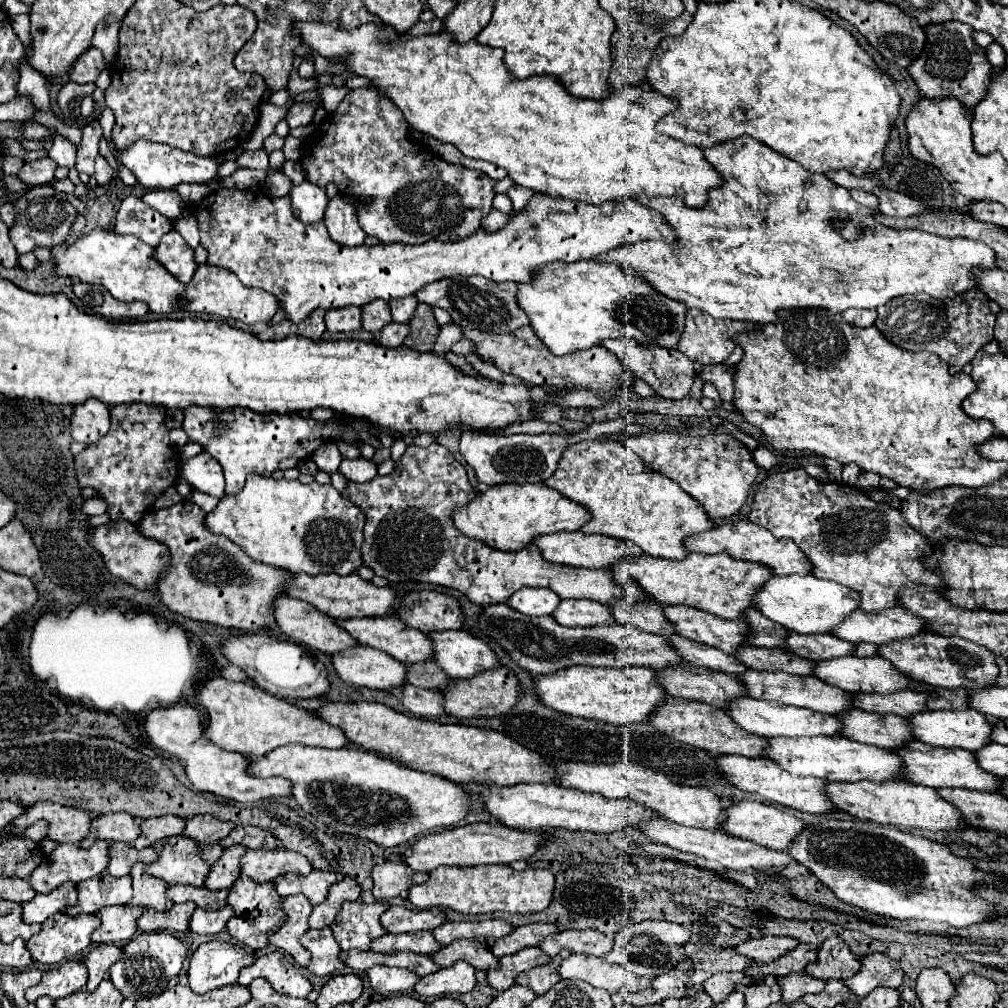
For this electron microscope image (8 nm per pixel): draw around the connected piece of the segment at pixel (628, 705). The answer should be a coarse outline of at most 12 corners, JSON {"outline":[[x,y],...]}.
{"outline":[[642,666],[534,676],[536,698],[608,724],[648,722],[666,698]]}

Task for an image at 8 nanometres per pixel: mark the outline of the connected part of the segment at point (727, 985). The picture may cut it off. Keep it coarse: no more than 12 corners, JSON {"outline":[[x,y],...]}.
{"outline":[[744,972],[718,974],[704,982],[714,1004],[722,1002],[736,984],[752,980]]}

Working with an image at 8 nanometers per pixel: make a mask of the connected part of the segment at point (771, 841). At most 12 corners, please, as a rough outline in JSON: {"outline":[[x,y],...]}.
{"outline":[[772,804],[726,808],[720,828],[764,848],[786,850],[802,820]]}

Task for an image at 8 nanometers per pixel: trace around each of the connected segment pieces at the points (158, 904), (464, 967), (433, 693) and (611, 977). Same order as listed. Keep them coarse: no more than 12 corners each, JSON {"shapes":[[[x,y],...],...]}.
{"shapes":[[[144,864],[130,870],[134,896],[128,906],[166,910],[162,880],[146,876]],[[454,962],[420,978],[420,996],[466,994],[476,986],[474,968]],[[404,686],[400,702],[414,716],[446,714],[438,690]],[[588,954],[562,960],[560,978],[584,980],[608,992],[638,992],[648,976]]]}

